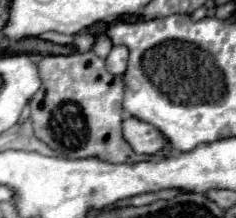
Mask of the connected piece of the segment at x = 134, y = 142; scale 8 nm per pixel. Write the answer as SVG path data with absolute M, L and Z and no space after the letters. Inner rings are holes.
M135 117L123 119L123 137L133 147L135 153L157 153L157 149L163 149L167 141L163 135L149 123L139 121Z

